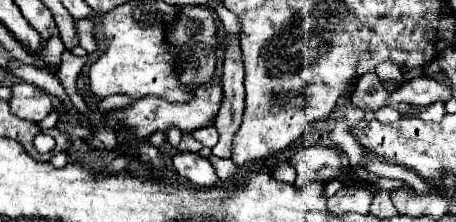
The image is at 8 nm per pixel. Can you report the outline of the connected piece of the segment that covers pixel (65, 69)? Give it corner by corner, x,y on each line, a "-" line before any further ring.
65,49
61,57
61,64
57,72
57,77
63,87
65,87
66,93
69,95
71,101
73,101
77,110
86,115
88,111
87,103
82,95
76,91
76,81
78,74
82,67
87,63
87,57
77,57
70,51

